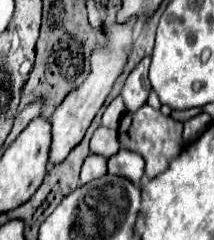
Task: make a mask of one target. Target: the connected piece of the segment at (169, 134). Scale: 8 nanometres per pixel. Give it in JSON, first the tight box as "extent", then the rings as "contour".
{"extent":[118,105,182,179],"contour":[[[150,105],[140,107],[136,113],[124,115],[124,119],[120,121],[120,127],[118,127],[118,137],[120,137],[122,149],[134,151],[144,157],[146,175],[150,179],[160,175],[168,167],[168,163],[174,157],[178,157],[182,151],[182,123],[174,121],[172,117],[162,115],[160,111],[154,111]]]}

